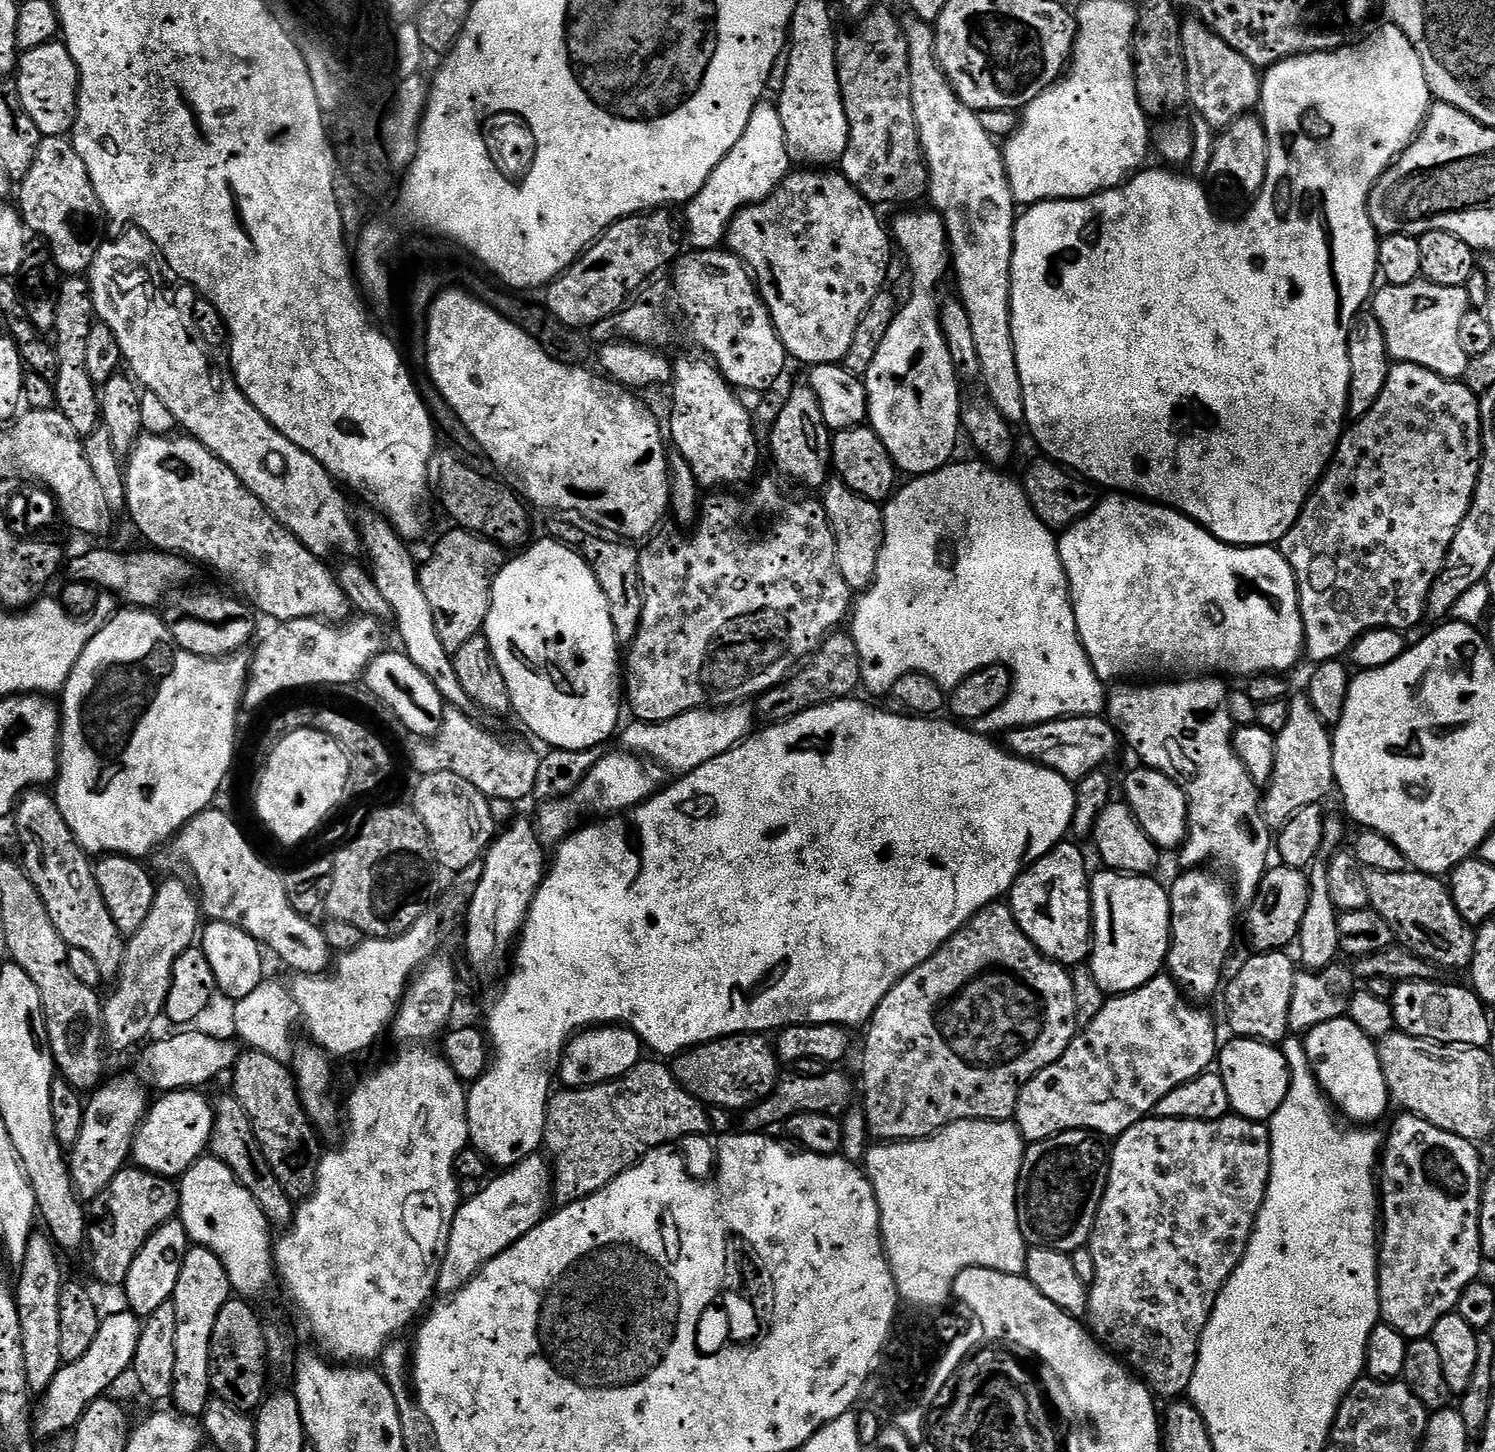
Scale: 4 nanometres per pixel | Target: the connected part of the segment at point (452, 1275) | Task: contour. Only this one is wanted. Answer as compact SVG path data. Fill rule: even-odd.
M540 1154L527 1156L522 1162L511 1165L506 1171L503 1171L506 1173L502 1176L493 1177L475 1197L461 1203L459 1210L454 1214L446 1258L442 1262L442 1270L436 1283L437 1289L441 1293L444 1291L444 1294L451 1294L466 1287L479 1274L482 1266L486 1266L486 1262L498 1258L498 1254L502 1254L510 1246L514 1246L526 1234L530 1234L530 1230L534 1230L534 1226L542 1223L549 1211L548 1195L552 1192L552 1180L554 1181L553 1165L547 1159L544 1161L542 1157L543 1155Z

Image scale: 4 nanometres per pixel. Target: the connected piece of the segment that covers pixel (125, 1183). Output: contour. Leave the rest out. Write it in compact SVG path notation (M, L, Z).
M125 1166L114 1178L114 1182L110 1182L102 1203L104 1213L93 1224L91 1221L86 1232L86 1242L92 1246L92 1270L102 1283L120 1286L123 1285L126 1274L130 1274L130 1262L134 1262L138 1250L146 1246L150 1234L154 1234L154 1230L161 1228L166 1221L177 1219L180 1210L180 1189L167 1176L159 1176L144 1168Z

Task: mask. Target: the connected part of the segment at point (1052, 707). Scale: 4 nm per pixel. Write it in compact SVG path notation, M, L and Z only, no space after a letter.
M949 462L937 472L909 479L909 484L899 489L883 505L884 541L878 558L878 570L872 579L872 587L855 601L854 615L850 620L850 631L858 646L860 655L860 682L863 691L873 692L876 696L887 697L894 682L911 672L921 672L945 690L957 688L966 677L991 664L1003 664L1012 671L1012 689L1008 700L998 706L990 717L990 724L1007 734L1014 728L1025 728L1031 724L1041 724L1051 720L1062 720L1065 716L1100 716L1106 708L1106 688L1097 678L1094 666L1086 654L1076 629L1076 619L1068 591L1066 570L1062 566L1058 536L1047 524L1043 524L1034 514L1028 495L1023 487L1016 484L1003 471L997 470L987 462L980 464L956 464Z

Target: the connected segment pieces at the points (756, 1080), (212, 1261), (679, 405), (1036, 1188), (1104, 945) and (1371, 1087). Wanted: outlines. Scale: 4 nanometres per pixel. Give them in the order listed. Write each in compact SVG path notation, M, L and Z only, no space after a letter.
M741 1034L725 1036L723 1040L711 1040L708 1044L698 1044L680 1053L671 1061L672 1077L705 1106L727 1110L743 1110L752 1107L761 1097L766 1097L776 1089L776 1081L782 1075L781 1065L773 1041L764 1034Z
M189 1247L170 1301L178 1314L178 1326L174 1330L174 1386L170 1400L176 1403L173 1404L175 1411L182 1416L203 1417L208 1401L213 1399L210 1350L214 1322L232 1295L232 1283L220 1259L208 1248Z
M688 356L685 360L675 361L674 379L670 384L670 390L672 390L672 417L669 418L668 424L666 420L666 428L670 433L671 443L672 440L676 443L675 451L682 458L686 458L686 462L690 462L690 470L694 470L694 478L700 483L701 489L724 488L727 484L744 484L752 475L754 475L753 477L757 475L756 467L760 464L760 448L756 445L756 443L758 443L756 431L752 429L752 414L743 408L739 395L734 391L732 385L725 380L724 375L716 369L716 366L712 363L711 359L703 359L704 360L695 360L694 357Z
M1075 1128L1069 1132L1059 1132L1056 1136L1051 1136L1045 1140L1037 1140L1027 1145L1024 1153L1024 1165L1020 1171L1022 1177L1022 1187L1018 1197L1018 1207L1020 1210L1020 1229L1025 1241L1034 1248L1048 1248L1052 1252L1067 1252L1069 1254L1077 1252L1079 1248L1085 1247L1092 1239L1092 1227L1096 1221L1096 1215L1100 1209L1100 1203L1104 1197L1104 1188L1108 1185L1108 1162L1110 1152L1107 1147L1103 1148L1101 1141L1091 1132L1085 1132L1082 1128Z
M1100 870L1090 880L1092 890L1092 951L1090 967L1098 986L1105 994L1123 994L1138 990L1161 975L1168 958L1168 940L1172 937L1172 915L1168 888L1152 880L1151 875L1134 876L1111 870Z
M1342 1015L1311 1028L1303 1037L1303 1045L1320 1089L1345 1121L1356 1126L1372 1126L1377 1123L1375 1120L1383 1118L1390 1097L1382 1074L1377 1041L1362 1034L1354 1021Z

